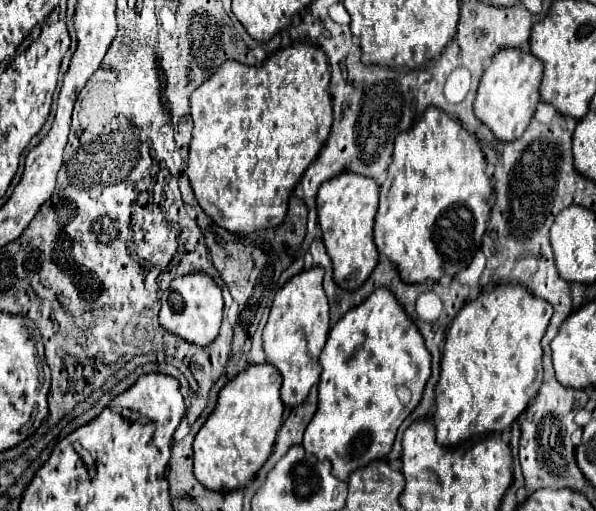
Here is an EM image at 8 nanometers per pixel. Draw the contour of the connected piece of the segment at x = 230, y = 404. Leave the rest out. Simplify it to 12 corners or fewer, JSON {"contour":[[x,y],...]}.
{"contour":[[250,365],[194,439],[194,473],[220,493],[266,463],[282,377]]}

